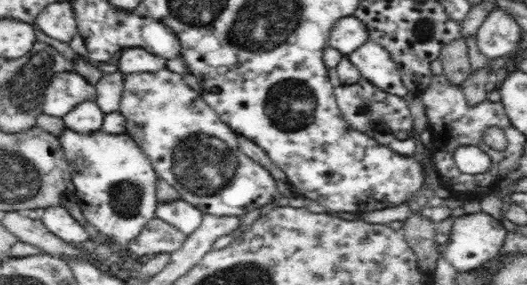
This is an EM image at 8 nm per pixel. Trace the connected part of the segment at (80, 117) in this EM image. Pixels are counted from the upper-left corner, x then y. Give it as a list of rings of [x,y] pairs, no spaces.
[[[85,101],[77,105],[62,119],[66,129],[79,134],[91,134],[102,130],[105,115],[96,102]]]

